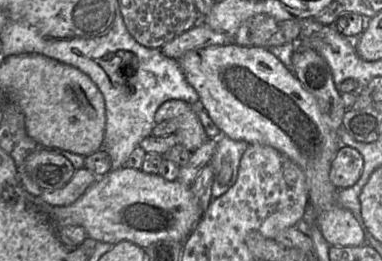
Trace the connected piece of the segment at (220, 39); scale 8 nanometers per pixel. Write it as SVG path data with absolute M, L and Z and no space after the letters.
M199 22L193 28L164 44L160 51L164 56L177 60L187 51L224 45L230 42L233 42L233 40L225 34L213 31Z

